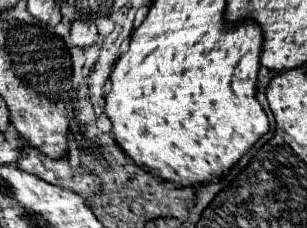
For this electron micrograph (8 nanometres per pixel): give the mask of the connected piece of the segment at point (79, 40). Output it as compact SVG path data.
M74 21L72 29L70 29L70 43L74 47L90 47L96 43L98 31L94 23L82 23L82 21Z

